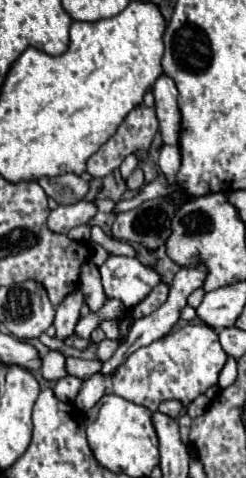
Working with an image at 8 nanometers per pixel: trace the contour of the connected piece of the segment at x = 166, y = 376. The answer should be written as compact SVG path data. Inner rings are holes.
M189 323L131 353L115 373L91 375L83 383L75 399L75 407L81 411L89 411L105 393L115 393L127 401L147 407L149 411L157 411L159 403L165 399L181 399L183 405L189 405L193 399L217 385L219 371L223 369L225 361L227 353L219 343L217 333L209 325Z

